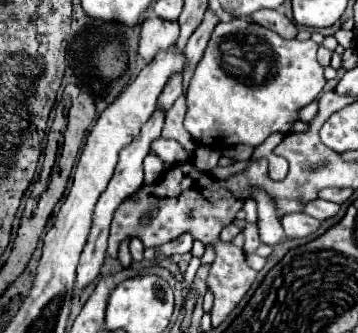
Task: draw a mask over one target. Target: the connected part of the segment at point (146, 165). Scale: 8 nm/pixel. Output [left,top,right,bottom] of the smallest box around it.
[143,153,163,184]

